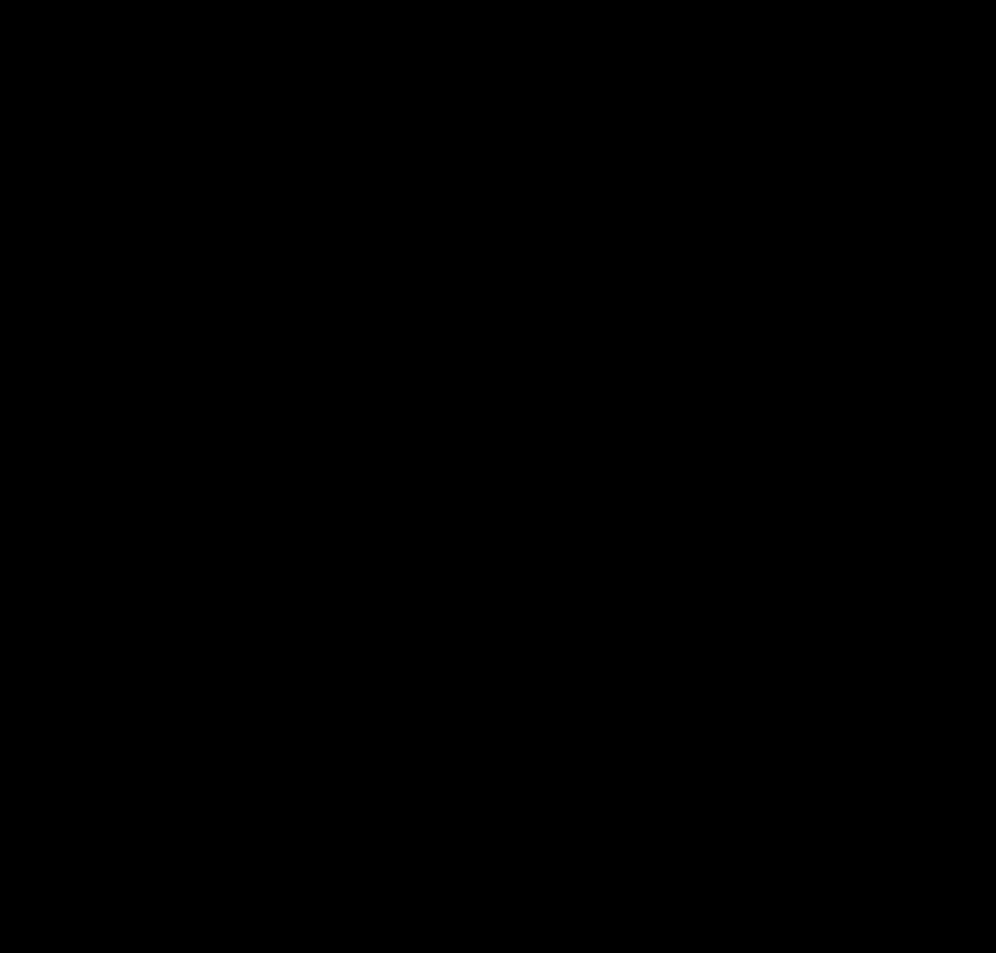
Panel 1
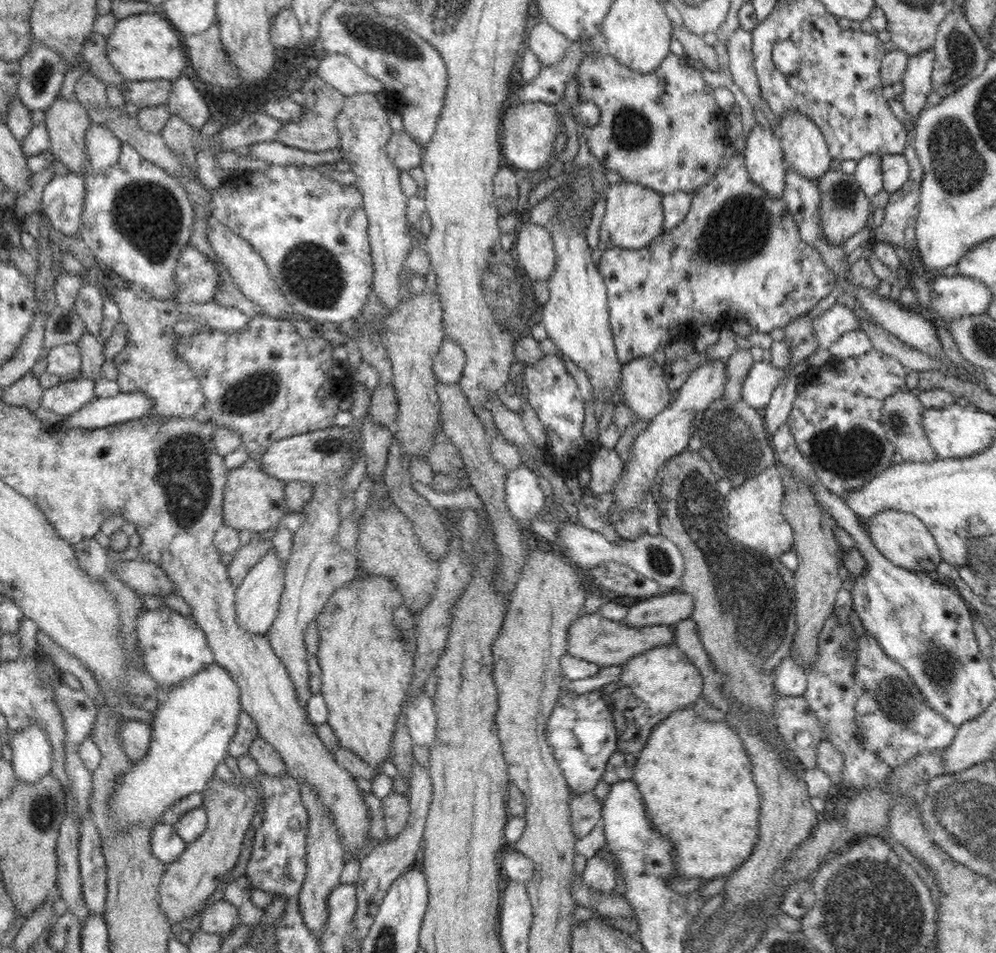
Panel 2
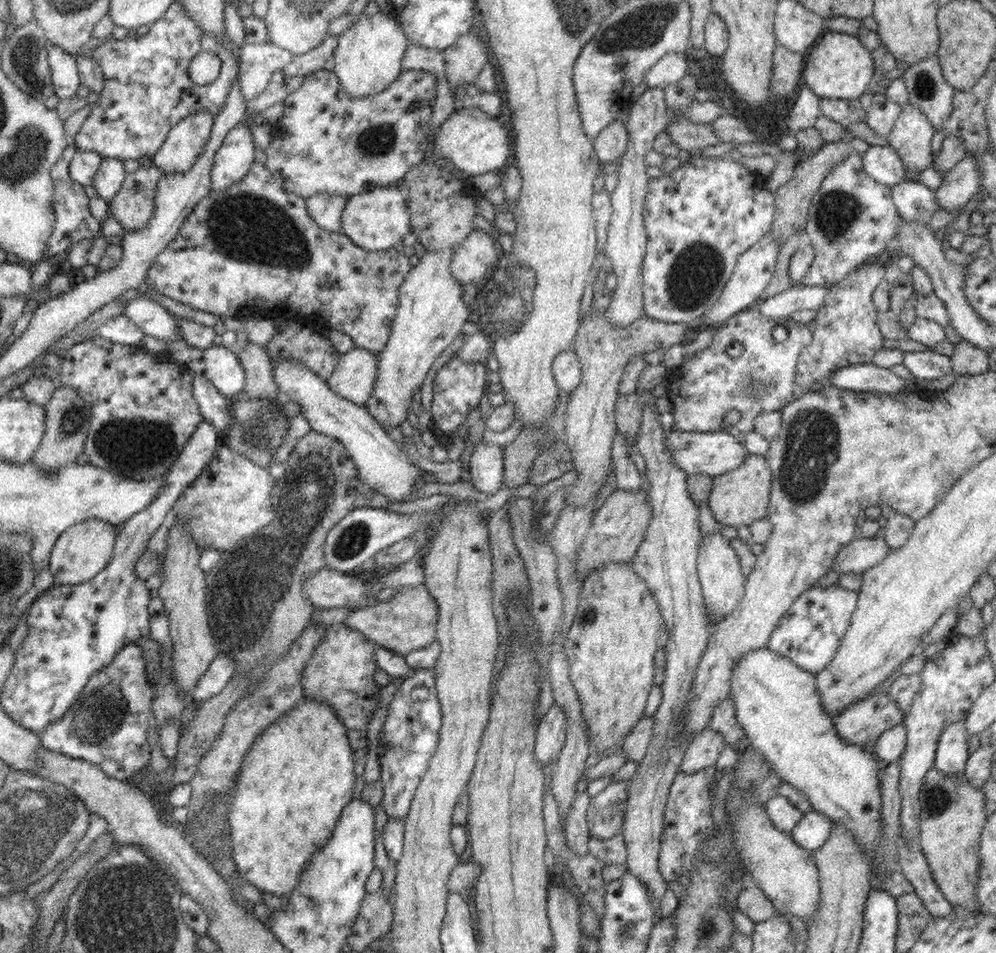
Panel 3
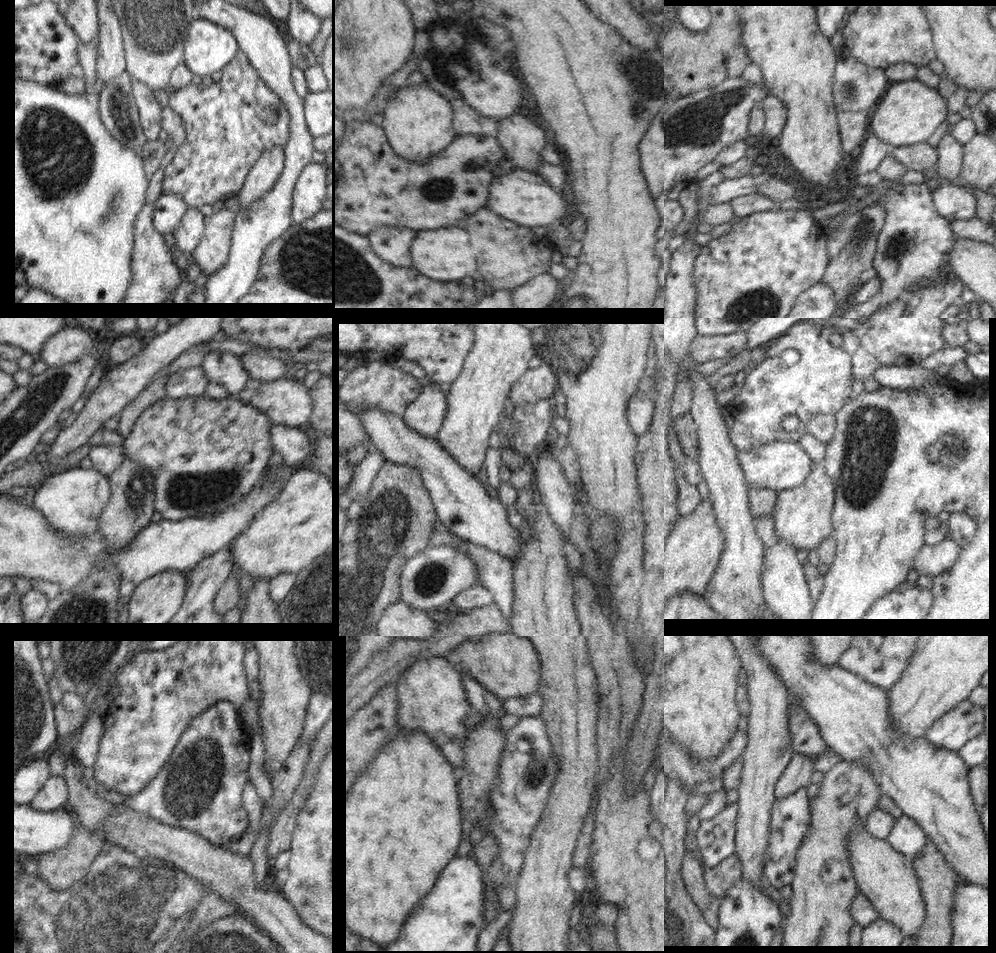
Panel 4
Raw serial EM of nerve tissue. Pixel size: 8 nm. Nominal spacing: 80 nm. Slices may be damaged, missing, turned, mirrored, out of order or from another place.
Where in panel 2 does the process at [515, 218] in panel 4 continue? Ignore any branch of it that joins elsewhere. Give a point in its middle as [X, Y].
[530, 130]

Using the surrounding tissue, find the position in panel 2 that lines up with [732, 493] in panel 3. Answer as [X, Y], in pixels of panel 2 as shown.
[262, 501]

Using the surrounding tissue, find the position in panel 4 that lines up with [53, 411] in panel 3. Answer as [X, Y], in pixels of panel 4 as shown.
[121, 475]

